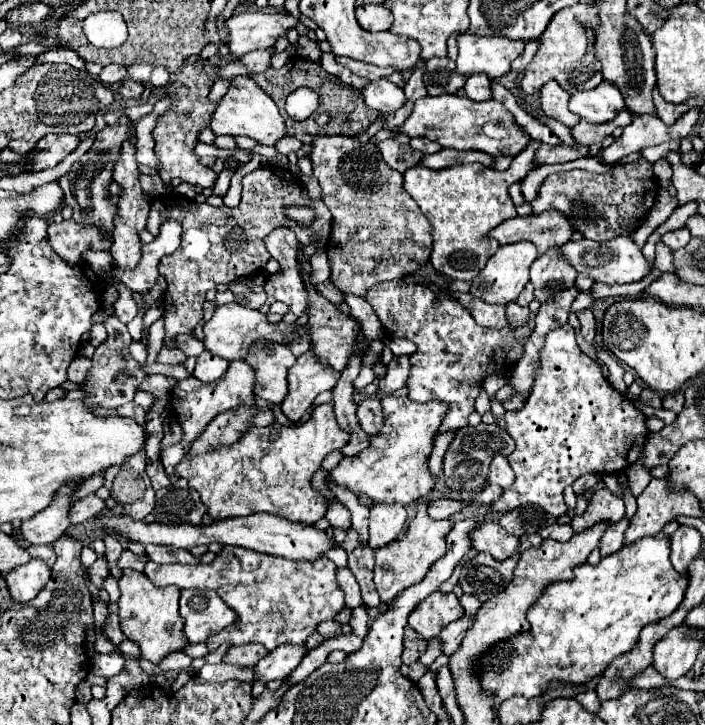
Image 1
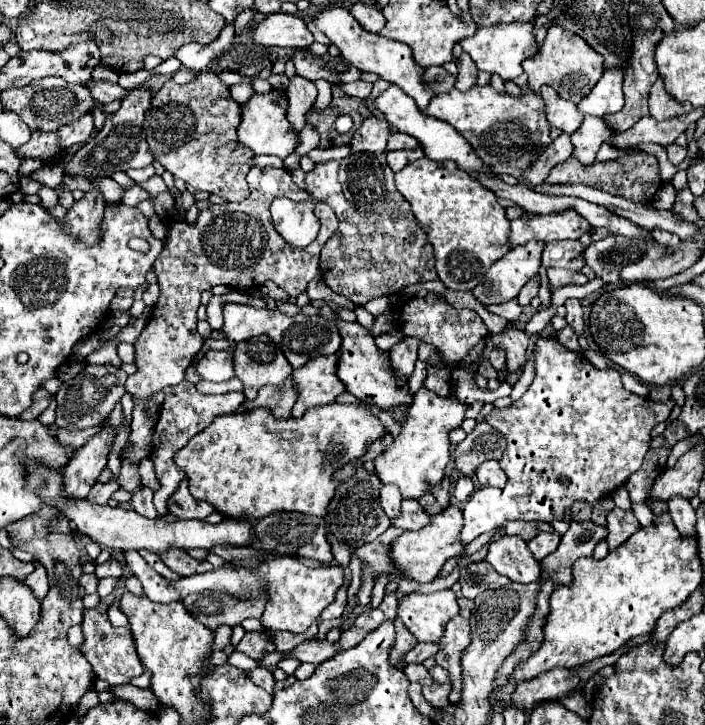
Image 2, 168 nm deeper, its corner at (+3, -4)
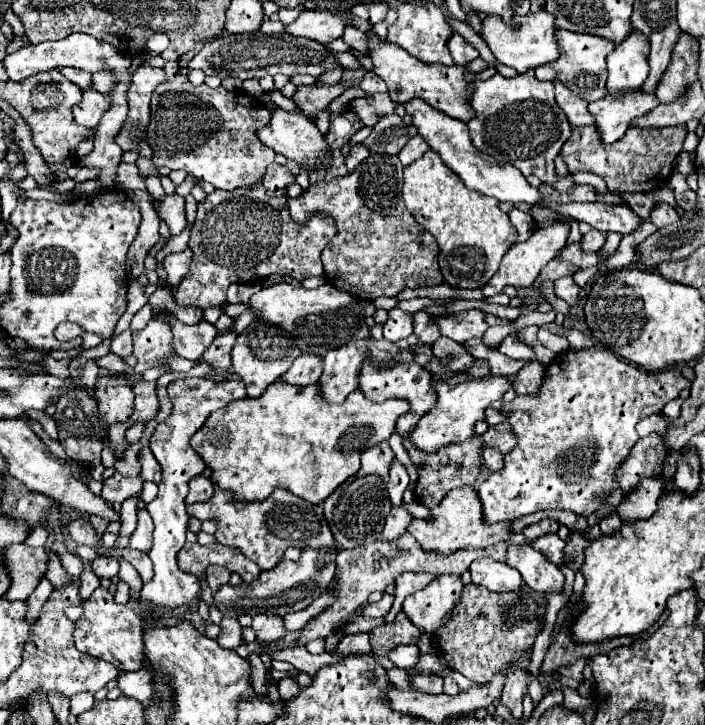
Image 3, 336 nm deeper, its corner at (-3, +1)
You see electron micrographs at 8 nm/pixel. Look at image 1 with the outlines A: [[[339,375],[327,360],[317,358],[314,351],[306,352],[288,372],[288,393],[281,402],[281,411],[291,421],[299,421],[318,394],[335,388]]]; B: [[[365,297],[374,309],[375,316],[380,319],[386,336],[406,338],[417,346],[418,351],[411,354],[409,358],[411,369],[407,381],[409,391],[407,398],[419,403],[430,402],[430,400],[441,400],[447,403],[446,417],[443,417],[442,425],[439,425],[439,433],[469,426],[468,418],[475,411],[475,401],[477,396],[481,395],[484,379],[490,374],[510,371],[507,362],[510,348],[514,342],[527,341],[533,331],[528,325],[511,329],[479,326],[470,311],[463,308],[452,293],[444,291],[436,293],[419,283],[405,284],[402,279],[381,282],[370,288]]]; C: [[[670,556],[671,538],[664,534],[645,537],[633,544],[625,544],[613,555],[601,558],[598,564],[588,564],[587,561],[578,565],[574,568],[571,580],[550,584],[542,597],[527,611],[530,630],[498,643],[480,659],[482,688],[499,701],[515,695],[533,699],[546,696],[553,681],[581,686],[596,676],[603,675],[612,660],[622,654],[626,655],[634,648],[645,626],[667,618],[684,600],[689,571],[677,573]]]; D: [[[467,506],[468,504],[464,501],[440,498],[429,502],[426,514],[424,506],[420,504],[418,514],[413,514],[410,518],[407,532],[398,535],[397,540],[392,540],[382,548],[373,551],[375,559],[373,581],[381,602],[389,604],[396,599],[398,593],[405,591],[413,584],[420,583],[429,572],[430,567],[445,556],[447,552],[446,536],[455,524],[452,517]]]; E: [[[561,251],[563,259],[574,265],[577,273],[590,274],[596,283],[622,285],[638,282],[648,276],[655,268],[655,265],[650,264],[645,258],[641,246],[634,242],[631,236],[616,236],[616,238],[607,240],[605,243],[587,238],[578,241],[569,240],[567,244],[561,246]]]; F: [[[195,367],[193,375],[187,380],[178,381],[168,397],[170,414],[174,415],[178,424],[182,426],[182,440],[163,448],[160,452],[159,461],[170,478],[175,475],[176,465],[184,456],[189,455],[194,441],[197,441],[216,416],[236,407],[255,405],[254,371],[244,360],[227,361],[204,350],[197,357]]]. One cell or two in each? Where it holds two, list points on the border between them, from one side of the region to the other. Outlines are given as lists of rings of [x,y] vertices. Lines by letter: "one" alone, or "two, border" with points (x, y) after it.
A: one
B: one
C: one
D: two, border (427, 513), (434, 519), (451, 518)
E: one
F: two, border (229, 361), (226, 371), (220, 379), (212, 382), (202, 382), (192, 375)

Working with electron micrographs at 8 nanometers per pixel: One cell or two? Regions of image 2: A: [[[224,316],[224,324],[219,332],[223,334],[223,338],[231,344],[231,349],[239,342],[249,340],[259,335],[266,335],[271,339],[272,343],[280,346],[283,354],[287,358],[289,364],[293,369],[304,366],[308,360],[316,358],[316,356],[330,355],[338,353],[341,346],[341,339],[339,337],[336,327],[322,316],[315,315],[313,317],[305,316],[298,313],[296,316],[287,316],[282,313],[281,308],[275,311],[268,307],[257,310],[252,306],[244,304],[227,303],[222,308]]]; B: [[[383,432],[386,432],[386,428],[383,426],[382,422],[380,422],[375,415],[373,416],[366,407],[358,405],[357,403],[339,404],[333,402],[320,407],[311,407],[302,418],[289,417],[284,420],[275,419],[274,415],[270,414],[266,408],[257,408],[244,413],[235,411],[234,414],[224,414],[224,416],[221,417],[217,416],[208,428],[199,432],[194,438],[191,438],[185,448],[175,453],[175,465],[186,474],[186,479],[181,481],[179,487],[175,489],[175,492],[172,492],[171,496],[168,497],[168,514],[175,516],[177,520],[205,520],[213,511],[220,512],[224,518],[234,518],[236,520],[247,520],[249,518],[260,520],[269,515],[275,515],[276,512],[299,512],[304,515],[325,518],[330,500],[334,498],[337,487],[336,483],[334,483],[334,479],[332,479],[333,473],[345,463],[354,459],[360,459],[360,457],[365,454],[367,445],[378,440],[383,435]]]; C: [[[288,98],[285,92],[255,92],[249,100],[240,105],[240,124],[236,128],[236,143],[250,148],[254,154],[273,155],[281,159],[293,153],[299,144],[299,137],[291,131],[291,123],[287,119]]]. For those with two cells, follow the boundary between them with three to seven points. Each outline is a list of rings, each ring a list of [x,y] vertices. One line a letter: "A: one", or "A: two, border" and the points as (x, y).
A: one
B: two, border (186, 478), (190, 493), (196, 499), (206, 501), (215, 510)
C: one

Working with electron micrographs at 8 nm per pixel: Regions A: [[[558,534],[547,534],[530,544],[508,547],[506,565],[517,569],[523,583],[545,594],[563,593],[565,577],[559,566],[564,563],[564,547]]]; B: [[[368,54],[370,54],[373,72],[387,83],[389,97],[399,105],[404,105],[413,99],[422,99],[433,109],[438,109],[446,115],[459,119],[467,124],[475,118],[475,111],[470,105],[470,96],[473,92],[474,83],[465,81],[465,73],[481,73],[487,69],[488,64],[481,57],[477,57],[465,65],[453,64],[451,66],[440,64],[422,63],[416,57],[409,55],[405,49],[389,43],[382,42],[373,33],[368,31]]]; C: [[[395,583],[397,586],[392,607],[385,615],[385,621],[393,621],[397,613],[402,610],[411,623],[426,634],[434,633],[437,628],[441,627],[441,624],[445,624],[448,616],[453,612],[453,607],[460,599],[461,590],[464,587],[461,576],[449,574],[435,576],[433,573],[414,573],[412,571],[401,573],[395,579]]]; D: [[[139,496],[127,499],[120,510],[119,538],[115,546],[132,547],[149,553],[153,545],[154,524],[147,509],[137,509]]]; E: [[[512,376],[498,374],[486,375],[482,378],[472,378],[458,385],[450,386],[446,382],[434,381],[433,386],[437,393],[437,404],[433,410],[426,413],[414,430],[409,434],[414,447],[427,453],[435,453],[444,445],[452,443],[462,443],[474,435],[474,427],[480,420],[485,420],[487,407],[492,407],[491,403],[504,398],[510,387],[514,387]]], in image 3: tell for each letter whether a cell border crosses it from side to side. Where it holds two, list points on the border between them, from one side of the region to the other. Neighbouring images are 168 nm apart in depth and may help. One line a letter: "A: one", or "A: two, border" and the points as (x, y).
A: two, border (529, 544), (544, 555), (558, 566)
B: one
C: two, border (436, 576), (423, 588), (414, 590), (409, 594), (402, 601), (402, 609)
D: two, border (138, 509), (136, 511), (135, 527), (128, 538), (128, 545)
E: one

